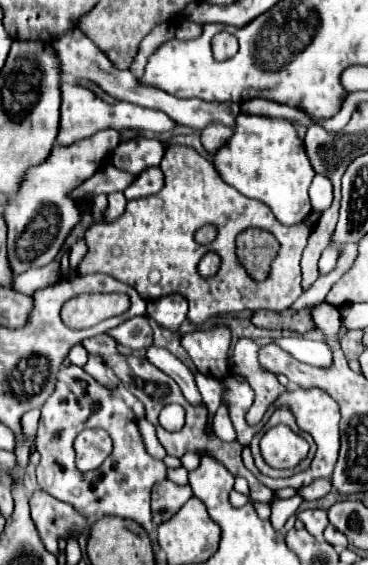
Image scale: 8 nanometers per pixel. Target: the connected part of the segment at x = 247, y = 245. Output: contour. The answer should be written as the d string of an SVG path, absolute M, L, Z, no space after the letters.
M245 229L237 237L237 257L247 271L263 271L263 261L273 261L277 239L263 229Z

